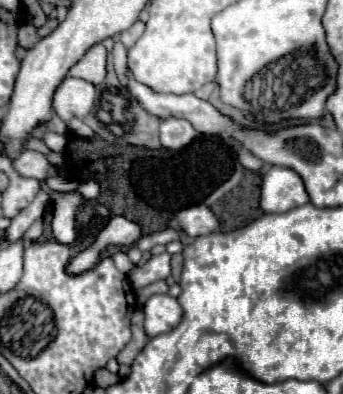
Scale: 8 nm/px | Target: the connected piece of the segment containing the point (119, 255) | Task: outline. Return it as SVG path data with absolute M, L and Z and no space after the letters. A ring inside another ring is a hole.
M116 252L116 254L112 256L112 260L114 260L114 266L116 266L120 272L124 272L124 274L134 268L134 264L130 262L130 258L128 258L124 252Z

